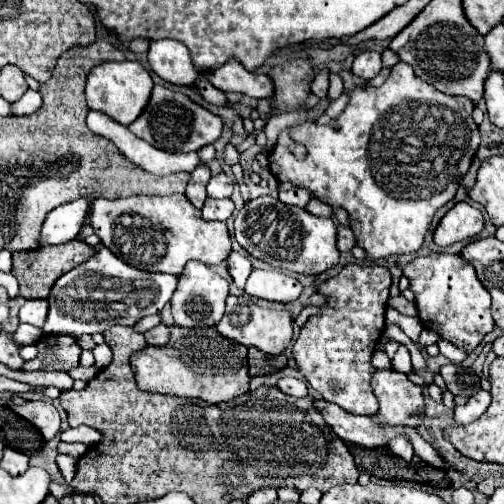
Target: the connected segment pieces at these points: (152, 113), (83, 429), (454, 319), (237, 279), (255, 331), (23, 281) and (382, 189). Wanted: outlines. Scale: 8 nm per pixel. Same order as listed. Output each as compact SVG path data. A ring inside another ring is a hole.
M156 84L146 108L128 128L130 128L130 132L134 132L136 136L140 136L142 140L146 140L148 144L152 144L158 150L196 152L198 148L212 144L214 140L220 138L222 120L216 114L212 114L210 110L192 102L186 94L180 94L162 84Z
M80 425L76 428L69 427L68 430L64 430L60 434L60 440L69 443L84 442L84 444L92 446L92 444L98 444L102 440L102 434L94 428L90 428L90 426Z
M430 254L414 258L406 264L404 276L410 280L410 290L416 296L418 316L424 328L434 330L440 338L452 342L464 352L472 352L482 338L492 332L494 318L490 314L490 294L478 280L474 266L462 260L460 254Z
M232 252L226 262L228 262L228 272L230 272L234 284L236 284L238 288L244 288L246 278L248 278L248 274L252 272L250 258L244 256L244 254L240 254L240 252Z
M228 296L224 318L216 324L216 330L238 344L254 346L266 354L282 354L292 340L292 322L294 316L288 310L260 308L248 296Z
M78 238L60 246L38 248L38 252L14 252L12 254L14 276L20 280L20 296L26 300L48 298L48 292L54 286L54 280L58 280L58 276L66 274L70 268L76 268L78 264L86 262L90 256L94 256L94 248Z
M400 62L398 66L392 68L390 72L390 78L382 84L382 86L356 86L350 94L350 104L346 106L346 110L336 118L332 120L330 124L316 124L316 122L306 122L306 124L298 124L298 126L292 126L290 128L290 138L294 142L300 142L308 148L308 156L304 160L296 160L290 150L286 146L274 146L274 150L270 152L268 160L270 160L270 170L272 174L280 180L280 182L290 182L290 184L296 184L296 186L302 186L302 188L308 188L318 200L330 204L330 206L338 206L338 208L344 208L350 218L352 218L352 232L356 236L356 244L360 248L364 248L368 252L368 260L378 260L378 258L386 258L390 254L412 254L412 252L418 252L424 244L424 236L430 228L430 222L436 214L438 208L442 208L446 202L450 202L454 196L456 196L456 190L458 190L458 182L460 178L468 172L470 164L472 164L472 158L480 146L480 130L478 130L478 124L474 122L472 118L472 110L474 110L474 104L472 100L466 100L466 98L458 98L458 96L448 96L448 94L442 94L438 92L432 84L426 84L422 80L418 80L414 76L414 70Z

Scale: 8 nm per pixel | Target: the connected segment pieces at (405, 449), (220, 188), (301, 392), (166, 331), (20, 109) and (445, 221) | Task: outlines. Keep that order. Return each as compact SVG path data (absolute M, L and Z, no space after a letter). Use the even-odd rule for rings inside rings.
M398 436L398 438L390 440L388 448L390 448L396 456L400 456L402 460L406 460L406 462L410 462L410 458L414 456L414 452L412 452L412 444L410 444L408 438L404 438L404 436Z
M226 172L212 176L208 182L208 196L210 198L230 198L232 190L234 190L234 178Z
M280 378L278 388L292 396L306 396L306 384L298 378Z
M160 324L152 330L146 332L146 340L150 346L164 346L166 342L170 342L170 326L166 324Z
M28 90L26 96L22 96L18 102L14 102L14 112L16 114L32 114L42 106L42 96L34 90Z
M458 202L438 224L434 242L438 246L450 246L454 242L474 238L484 230L484 216L468 202Z

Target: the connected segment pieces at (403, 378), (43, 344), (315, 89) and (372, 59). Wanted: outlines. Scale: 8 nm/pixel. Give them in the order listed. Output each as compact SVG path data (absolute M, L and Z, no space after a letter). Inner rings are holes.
M376 370L374 394L380 400L380 410L374 416L378 424L402 424L416 428L422 424L422 416L414 416L424 406L422 388L408 380L406 374L396 370Z
M44 336L36 342L38 356L24 364L24 370L70 370L78 366L82 348L70 336Z
M322 70L311 84L312 93L319 98L327 96L329 88L329 70Z
M364 50L356 56L352 64L352 72L364 80L372 80L382 70L382 56L372 50Z

